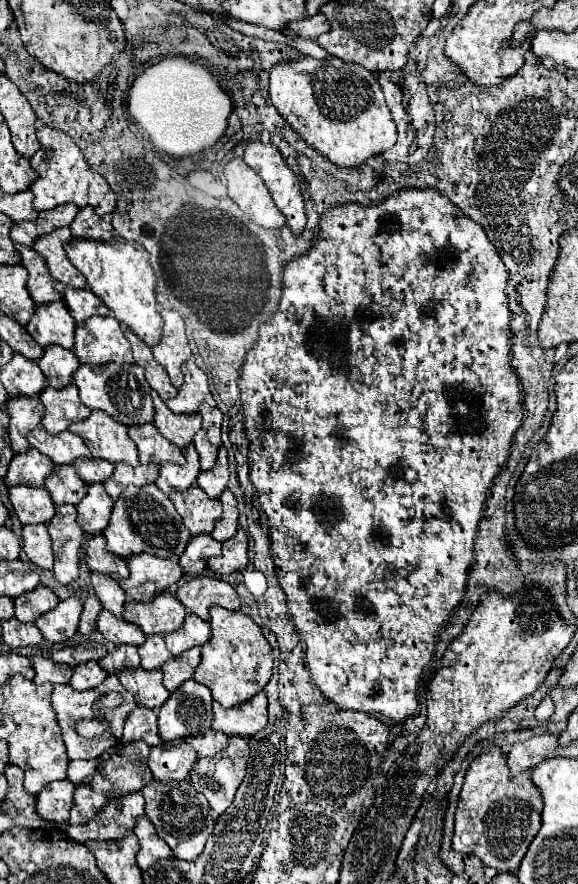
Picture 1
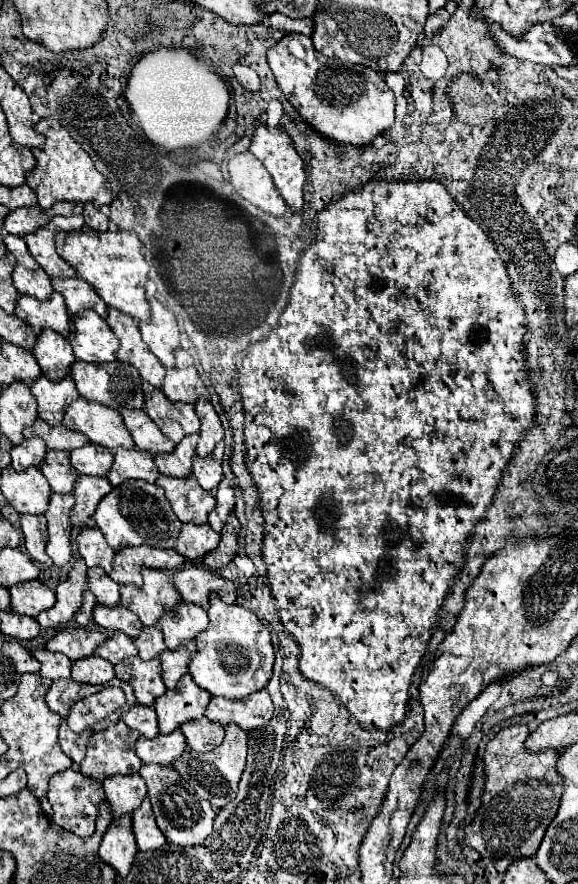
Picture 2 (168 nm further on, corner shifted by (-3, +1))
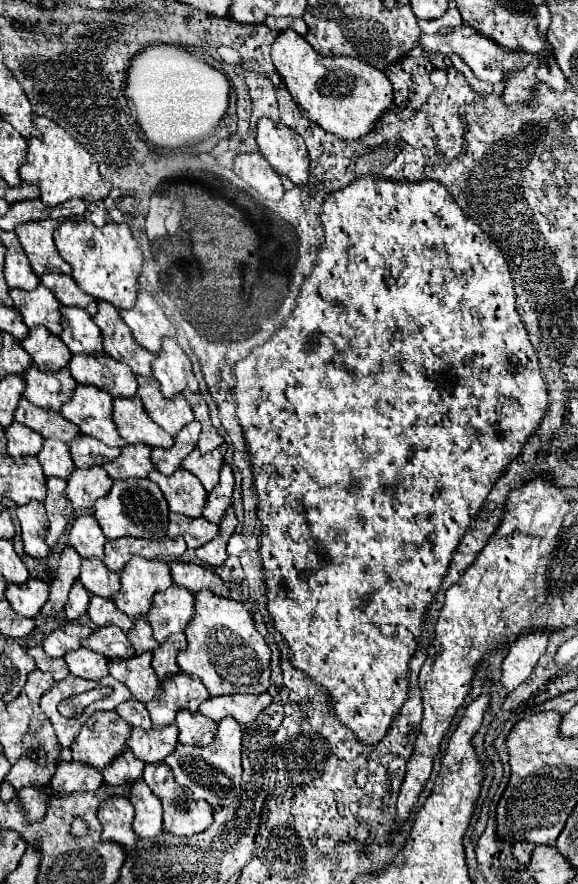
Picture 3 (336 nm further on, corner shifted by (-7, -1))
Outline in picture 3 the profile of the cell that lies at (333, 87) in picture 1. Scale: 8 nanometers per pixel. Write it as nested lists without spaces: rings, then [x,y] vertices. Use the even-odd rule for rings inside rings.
[[[284,30],[274,40],[272,62],[302,116],[338,138],[358,140],[366,136],[394,104],[392,84],[384,72],[356,58],[320,56],[294,30]]]

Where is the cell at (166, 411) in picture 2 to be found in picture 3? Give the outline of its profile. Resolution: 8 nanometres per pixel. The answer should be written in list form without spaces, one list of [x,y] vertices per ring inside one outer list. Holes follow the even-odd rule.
[[[136,376],[136,380],[138,380],[138,396],[148,416],[158,426],[162,426],[170,436],[176,436],[180,428],[184,428],[194,420],[192,406],[184,396],[176,396],[174,400],[168,400],[162,396],[160,384],[156,384],[156,378]]]

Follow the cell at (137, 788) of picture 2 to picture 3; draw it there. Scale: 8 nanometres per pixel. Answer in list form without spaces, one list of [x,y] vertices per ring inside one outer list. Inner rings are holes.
[[[126,750],[124,756],[118,756],[116,762],[112,762],[112,766],[106,768],[102,774],[106,784],[120,786],[120,784],[134,784],[138,776],[142,776],[142,772],[144,772],[144,762],[140,762],[130,750]]]

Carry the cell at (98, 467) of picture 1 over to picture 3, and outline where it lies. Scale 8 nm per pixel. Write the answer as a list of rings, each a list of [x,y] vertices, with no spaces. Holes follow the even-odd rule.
[[[80,434],[68,446],[70,446],[70,454],[72,454],[76,468],[104,466],[106,462],[112,462],[120,454],[120,448],[104,446],[100,440],[92,436],[84,436],[84,434]]]

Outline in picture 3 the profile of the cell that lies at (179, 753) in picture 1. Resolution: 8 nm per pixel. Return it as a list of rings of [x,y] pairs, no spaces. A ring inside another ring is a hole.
[[[170,724],[166,728],[132,728],[132,734],[128,738],[128,748],[134,752],[134,756],[142,762],[160,762],[168,754],[172,754],[172,748],[178,744],[178,728],[176,724]]]

